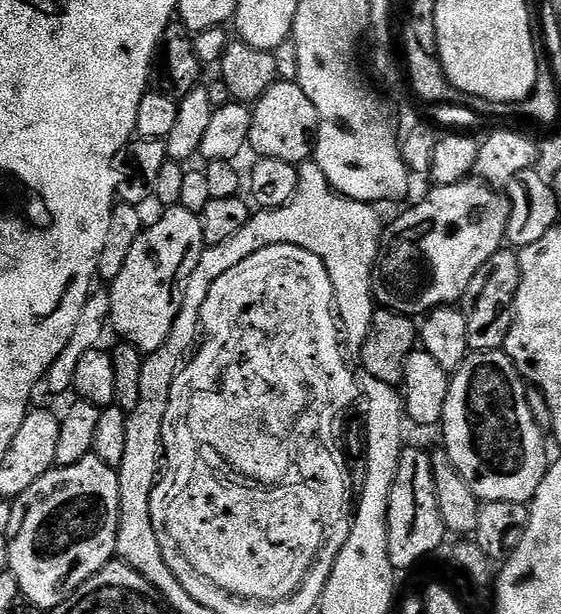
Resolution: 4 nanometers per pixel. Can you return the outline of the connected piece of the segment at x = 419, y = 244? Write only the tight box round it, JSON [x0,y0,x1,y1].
[372,178,508,318]

